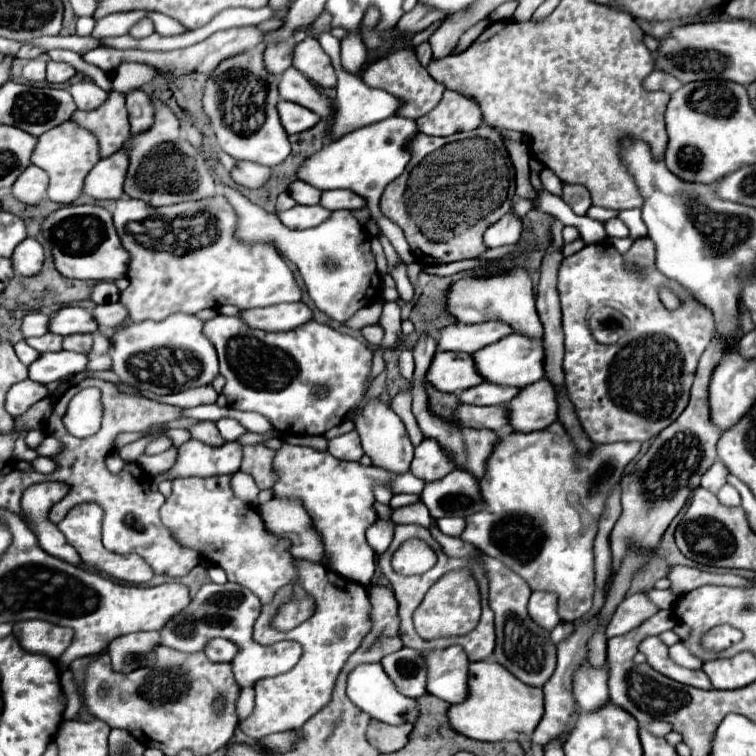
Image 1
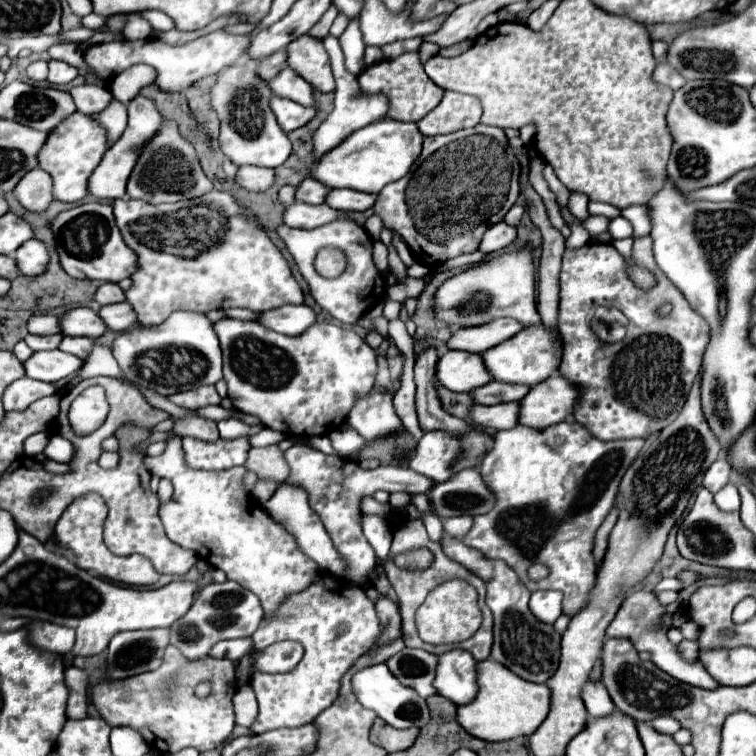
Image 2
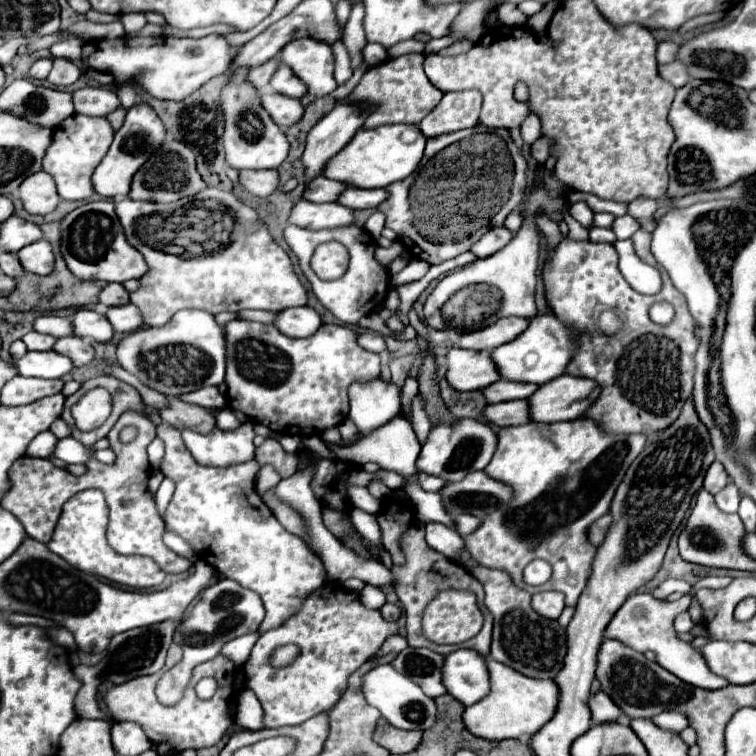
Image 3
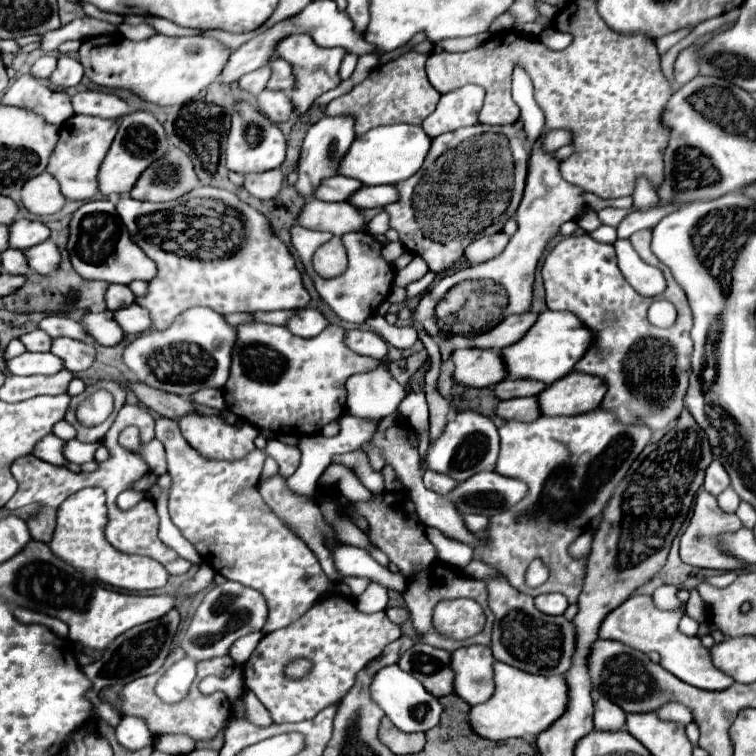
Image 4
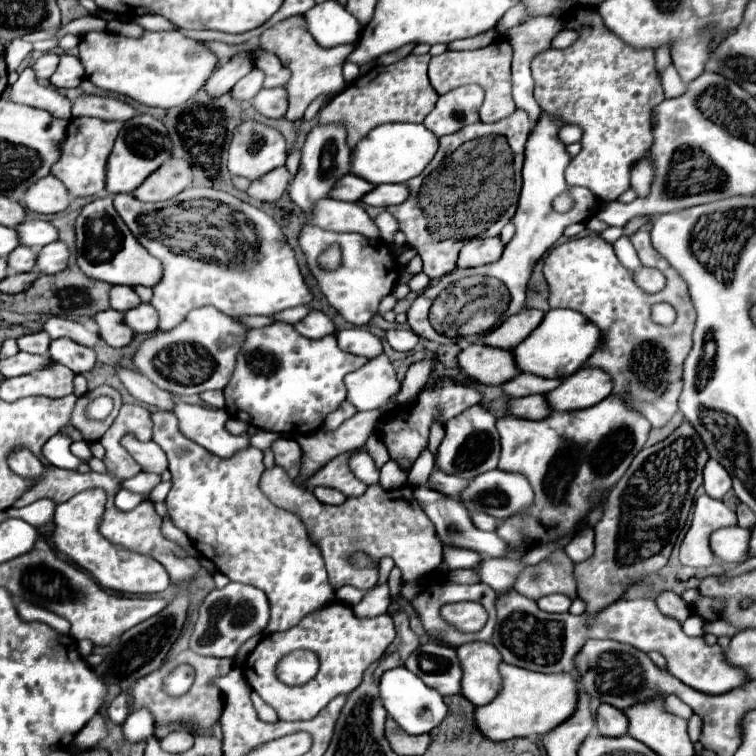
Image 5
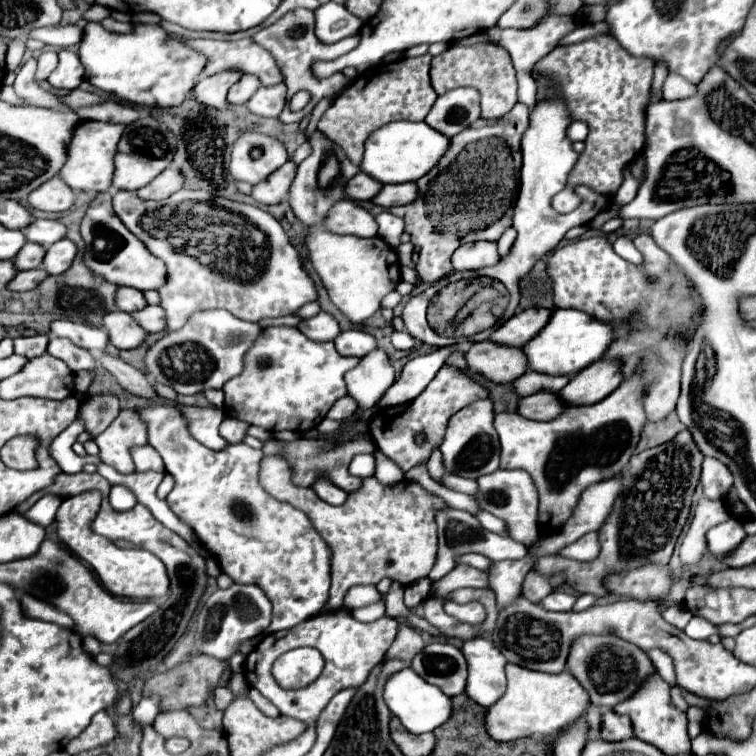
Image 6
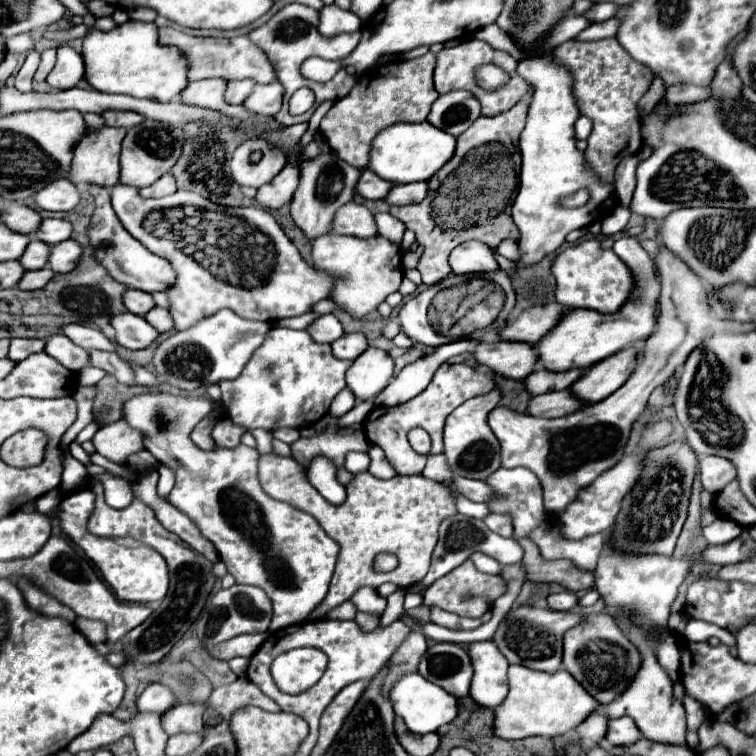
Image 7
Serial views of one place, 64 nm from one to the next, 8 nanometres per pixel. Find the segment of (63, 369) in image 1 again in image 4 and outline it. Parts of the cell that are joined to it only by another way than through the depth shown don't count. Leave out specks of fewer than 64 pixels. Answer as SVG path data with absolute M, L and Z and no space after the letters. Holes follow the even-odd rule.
M24 352L22 356L8 360L6 366L8 366L8 372L16 376L34 376L34 374L50 376L50 374L58 374L64 368L64 362L52 352L44 352L44 354Z

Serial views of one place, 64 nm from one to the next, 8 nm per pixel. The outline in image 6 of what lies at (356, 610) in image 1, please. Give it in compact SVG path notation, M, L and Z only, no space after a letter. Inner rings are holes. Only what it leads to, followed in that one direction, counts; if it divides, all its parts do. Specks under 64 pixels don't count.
M342 608L334 610L334 612L322 612L318 616L308 618L306 622L300 622L298 626L294 626L286 632L274 632L274 634L264 636L264 640L256 646L256 650L252 650L246 656L244 676L252 688L258 688L258 692L280 710L282 716L298 718L314 730L314 722L318 720L320 712L326 708L326 704L332 700L334 694L338 694L340 690L346 690L346 688L362 686L362 682L368 678L370 670L382 662L386 650L390 648L392 640L396 638L396 632L398 632L398 620L388 618L388 616L376 620L376 622L364 624L364 622L358 622L356 618L352 618L352 614ZM300 646L318 648L320 654L324 656L324 670L306 688L284 690L276 680L272 680L272 664L284 652L288 652L292 648L300 648Z

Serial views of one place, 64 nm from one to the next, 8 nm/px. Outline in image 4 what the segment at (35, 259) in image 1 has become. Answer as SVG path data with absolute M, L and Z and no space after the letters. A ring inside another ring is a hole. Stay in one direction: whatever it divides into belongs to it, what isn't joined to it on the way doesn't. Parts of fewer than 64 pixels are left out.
M44 240L36 246L30 246L24 254L26 254L28 266L42 276L54 272L60 262L60 252L52 240Z

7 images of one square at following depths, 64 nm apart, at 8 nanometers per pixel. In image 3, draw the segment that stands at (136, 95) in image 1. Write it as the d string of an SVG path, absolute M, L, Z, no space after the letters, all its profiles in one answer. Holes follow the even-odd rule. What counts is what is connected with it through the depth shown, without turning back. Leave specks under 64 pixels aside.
M140 102L140 104L134 104L132 108L128 108L124 126L116 132L110 150L106 152L106 156L102 158L102 162L98 164L98 168L92 176L94 192L104 198L126 196L130 190L130 178L142 166L142 162L146 162L146 158L164 142L164 138L166 138L166 128L164 128L162 120L158 118L158 114L152 110L152 106Z

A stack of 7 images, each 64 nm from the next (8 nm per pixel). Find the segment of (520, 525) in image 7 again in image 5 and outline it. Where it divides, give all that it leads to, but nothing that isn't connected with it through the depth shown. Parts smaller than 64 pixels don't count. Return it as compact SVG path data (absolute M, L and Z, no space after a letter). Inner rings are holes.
M490 470L472 478L456 498L470 514L486 512L494 518L504 518L530 506L534 492L522 474Z

